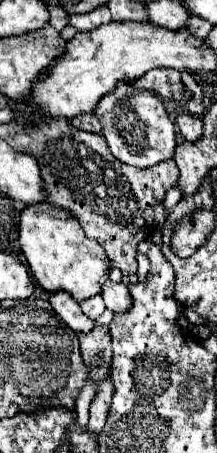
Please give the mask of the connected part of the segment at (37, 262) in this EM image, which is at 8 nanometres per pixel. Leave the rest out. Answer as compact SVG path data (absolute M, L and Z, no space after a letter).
M47 202L27 206L21 212L19 244L35 280L47 292L63 290L69 292L77 302L83 302L95 294L101 294L101 286L109 280L111 262L105 250L95 240L87 238L79 222L63 208Z

